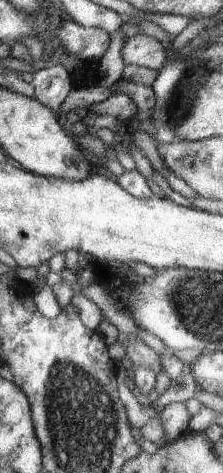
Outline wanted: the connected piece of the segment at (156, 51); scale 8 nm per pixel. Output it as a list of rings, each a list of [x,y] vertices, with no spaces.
[[[141,33],[126,39],[121,49],[124,64],[160,70],[167,59],[167,53],[157,40],[153,36]]]

